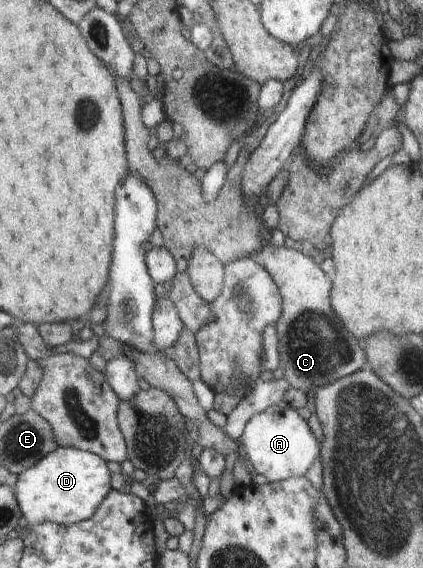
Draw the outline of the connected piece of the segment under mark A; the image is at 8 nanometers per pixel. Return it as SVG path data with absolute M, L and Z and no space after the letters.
M281 402L269 406L264 412L252 415L252 418L245 424L238 442L244 444L246 460L251 463L253 470L266 476L268 483L286 481L292 476L306 476L316 456L321 454L320 444L314 438L306 421L302 420L292 407Z

